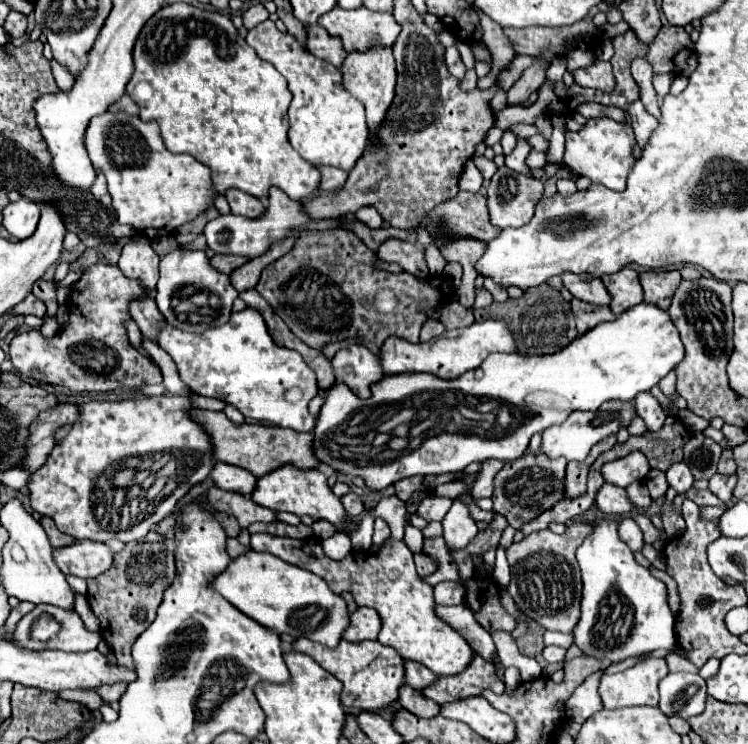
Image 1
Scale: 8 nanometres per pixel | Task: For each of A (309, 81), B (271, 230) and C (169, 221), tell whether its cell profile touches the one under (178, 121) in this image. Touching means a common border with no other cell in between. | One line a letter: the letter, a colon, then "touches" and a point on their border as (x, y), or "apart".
A: touches (289, 104)
B: touches (283, 191)
C: touches (181, 152)

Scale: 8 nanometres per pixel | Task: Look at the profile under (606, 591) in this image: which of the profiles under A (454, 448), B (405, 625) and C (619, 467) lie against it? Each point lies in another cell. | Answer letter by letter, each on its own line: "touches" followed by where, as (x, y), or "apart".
A: apart
B: apart
C: apart

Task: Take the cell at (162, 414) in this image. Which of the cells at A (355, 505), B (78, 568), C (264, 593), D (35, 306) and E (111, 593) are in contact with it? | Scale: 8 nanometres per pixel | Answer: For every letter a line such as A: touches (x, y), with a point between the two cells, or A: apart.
A: apart
B: touches (90, 540)
C: apart
D: apart
E: touches (142, 537)

